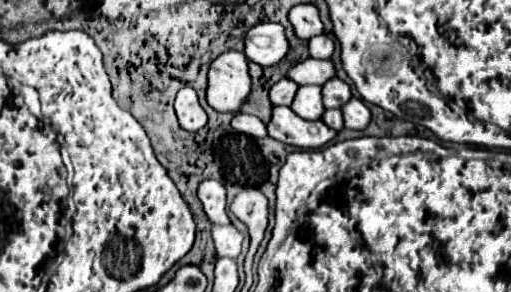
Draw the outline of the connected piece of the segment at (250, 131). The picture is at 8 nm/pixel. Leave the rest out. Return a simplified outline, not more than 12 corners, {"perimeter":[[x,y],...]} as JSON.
{"perimeter":[[235,113],[231,127],[237,133],[265,137],[267,127],[255,117]]}

